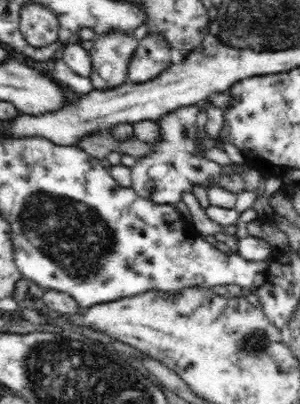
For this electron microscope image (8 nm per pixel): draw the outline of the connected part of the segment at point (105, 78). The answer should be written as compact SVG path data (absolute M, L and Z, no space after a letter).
M110 31L87 45L92 60L90 78L96 90L115 88L128 80L128 63L138 42L132 32Z

